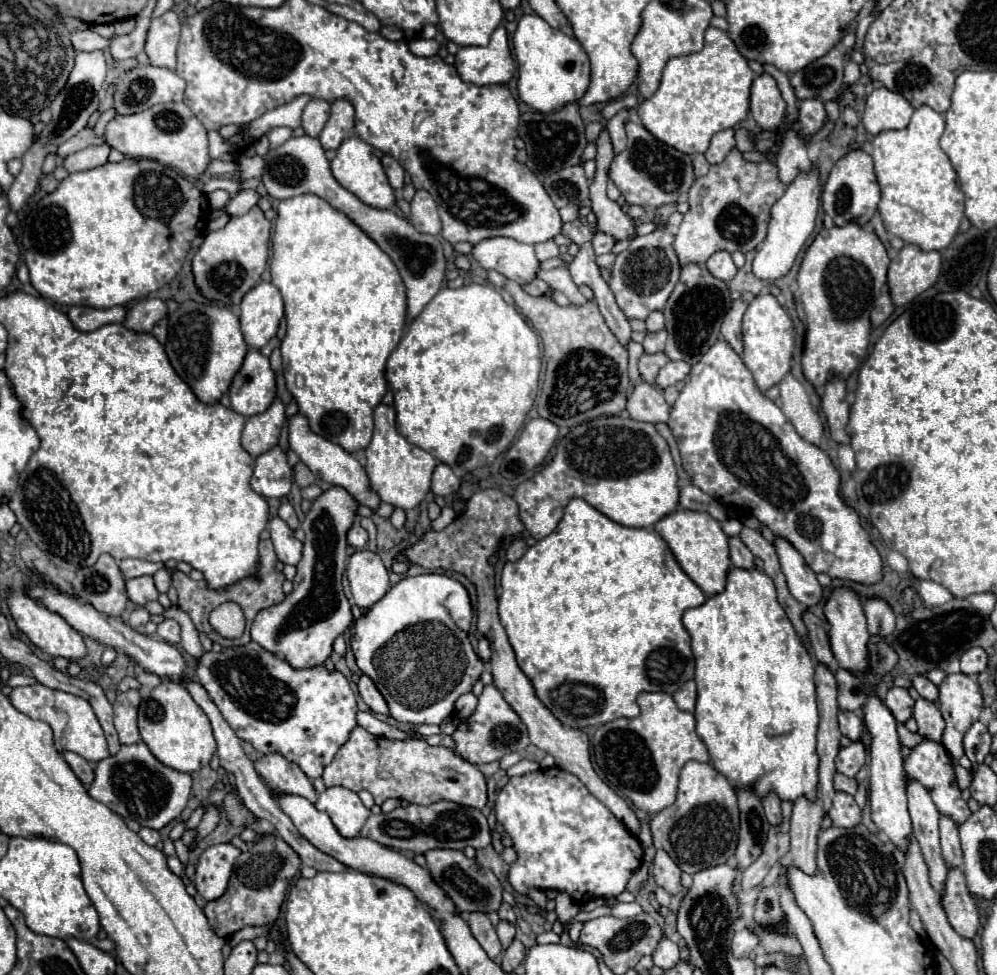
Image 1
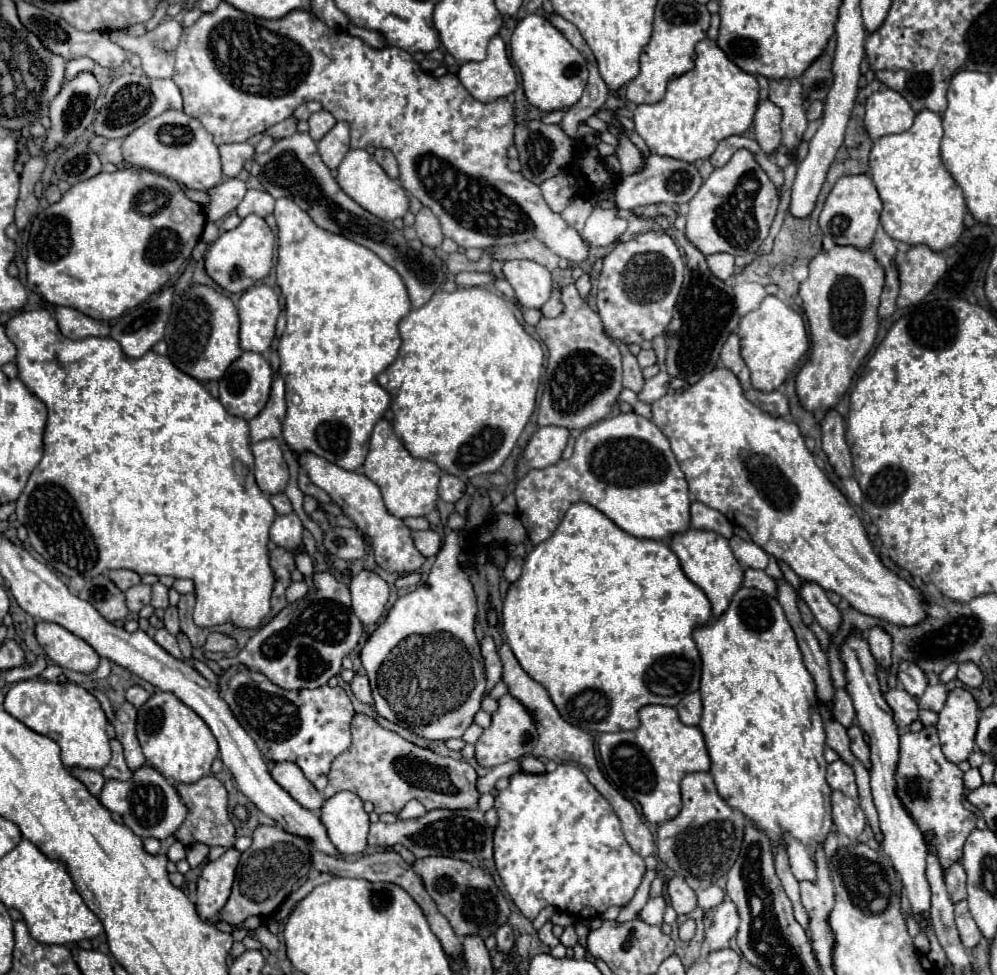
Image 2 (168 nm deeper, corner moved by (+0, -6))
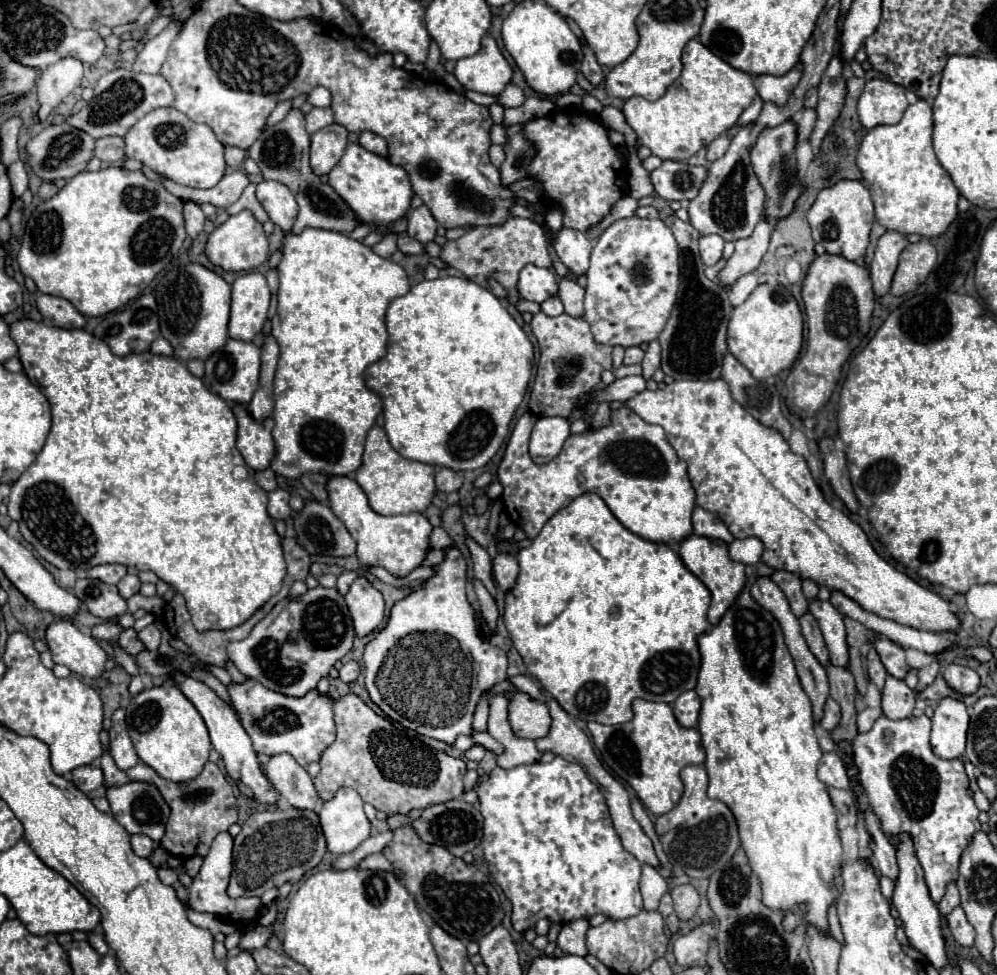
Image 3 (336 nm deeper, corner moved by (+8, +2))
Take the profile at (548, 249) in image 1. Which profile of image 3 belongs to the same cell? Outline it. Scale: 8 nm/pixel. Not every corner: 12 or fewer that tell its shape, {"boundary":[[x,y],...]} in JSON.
{"boundary":[[541,224],[469,228],[441,258],[473,282],[493,276],[515,304],[525,264],[551,268]]}

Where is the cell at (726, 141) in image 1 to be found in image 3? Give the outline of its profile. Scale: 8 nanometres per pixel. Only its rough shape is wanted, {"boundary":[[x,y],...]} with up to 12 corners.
{"boundary":[[719,136],[707,146],[707,160],[721,158],[729,148],[729,136]]}

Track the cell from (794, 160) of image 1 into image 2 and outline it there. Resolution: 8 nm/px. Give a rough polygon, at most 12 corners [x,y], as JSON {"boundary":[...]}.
{"boundary":[[769,80],[781,108],[783,144],[797,148],[807,130],[799,80]]}

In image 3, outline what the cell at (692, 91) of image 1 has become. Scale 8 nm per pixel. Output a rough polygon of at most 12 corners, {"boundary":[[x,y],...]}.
{"boundary":[[699,40],[655,102],[623,114],[651,154],[687,160],[733,128],[751,74]]}

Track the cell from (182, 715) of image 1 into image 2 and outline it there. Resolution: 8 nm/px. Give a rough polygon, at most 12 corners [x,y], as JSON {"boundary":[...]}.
{"boundary":[[171,692],[139,708],[147,762],[171,782],[211,772],[209,726]]}

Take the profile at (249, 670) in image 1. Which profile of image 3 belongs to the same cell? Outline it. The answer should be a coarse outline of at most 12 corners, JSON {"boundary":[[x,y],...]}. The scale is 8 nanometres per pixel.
{"boundary":[[229,682],[255,752],[303,768],[335,742],[335,700]]}

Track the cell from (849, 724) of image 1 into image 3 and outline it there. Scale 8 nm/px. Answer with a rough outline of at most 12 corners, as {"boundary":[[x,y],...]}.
{"boundary":[[925,714],[853,738],[887,836],[911,834],[931,898],[981,824]]}

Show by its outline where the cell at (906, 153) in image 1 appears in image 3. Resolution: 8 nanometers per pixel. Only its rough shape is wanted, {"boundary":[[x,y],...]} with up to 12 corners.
{"boundary":[[931,106],[871,128],[857,166],[887,230],[933,238],[959,190]]}

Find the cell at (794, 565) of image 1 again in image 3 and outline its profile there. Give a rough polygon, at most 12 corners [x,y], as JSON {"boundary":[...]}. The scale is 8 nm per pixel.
{"boundary":[[819,598],[809,612],[831,654],[831,662],[847,666],[845,626],[839,610]]}

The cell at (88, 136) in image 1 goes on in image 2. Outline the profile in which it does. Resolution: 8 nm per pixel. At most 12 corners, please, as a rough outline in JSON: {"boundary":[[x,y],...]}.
{"boundary":[[93,136],[89,146],[101,162],[123,164],[121,140]]}

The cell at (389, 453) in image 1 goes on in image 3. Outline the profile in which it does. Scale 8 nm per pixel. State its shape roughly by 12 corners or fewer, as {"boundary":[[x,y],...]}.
{"boundary":[[381,426],[355,480],[383,516],[423,512],[435,468],[405,460]]}

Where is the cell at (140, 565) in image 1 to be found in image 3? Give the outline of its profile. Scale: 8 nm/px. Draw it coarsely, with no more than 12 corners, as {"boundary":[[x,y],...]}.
{"boundary":[[101,564],[89,570],[91,578],[117,584],[125,574],[123,564]]}

